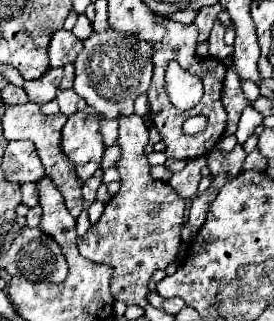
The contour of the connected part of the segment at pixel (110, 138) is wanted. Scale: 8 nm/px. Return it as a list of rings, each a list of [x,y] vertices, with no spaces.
[[[98,117],[102,121],[102,137],[104,137],[104,143],[106,145],[114,145],[116,139],[118,139],[118,121],[110,121],[106,117]]]

